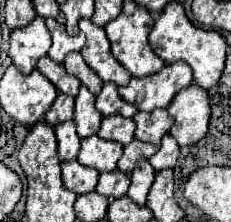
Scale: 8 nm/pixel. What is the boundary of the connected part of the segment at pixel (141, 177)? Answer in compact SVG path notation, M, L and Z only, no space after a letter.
M143 158L141 162L137 162L137 166L131 172L131 186L129 186L127 196L133 202L137 202L137 204L143 206L147 202L147 194L149 194L149 188L153 184L153 178L155 178L153 166L149 164L149 160Z

